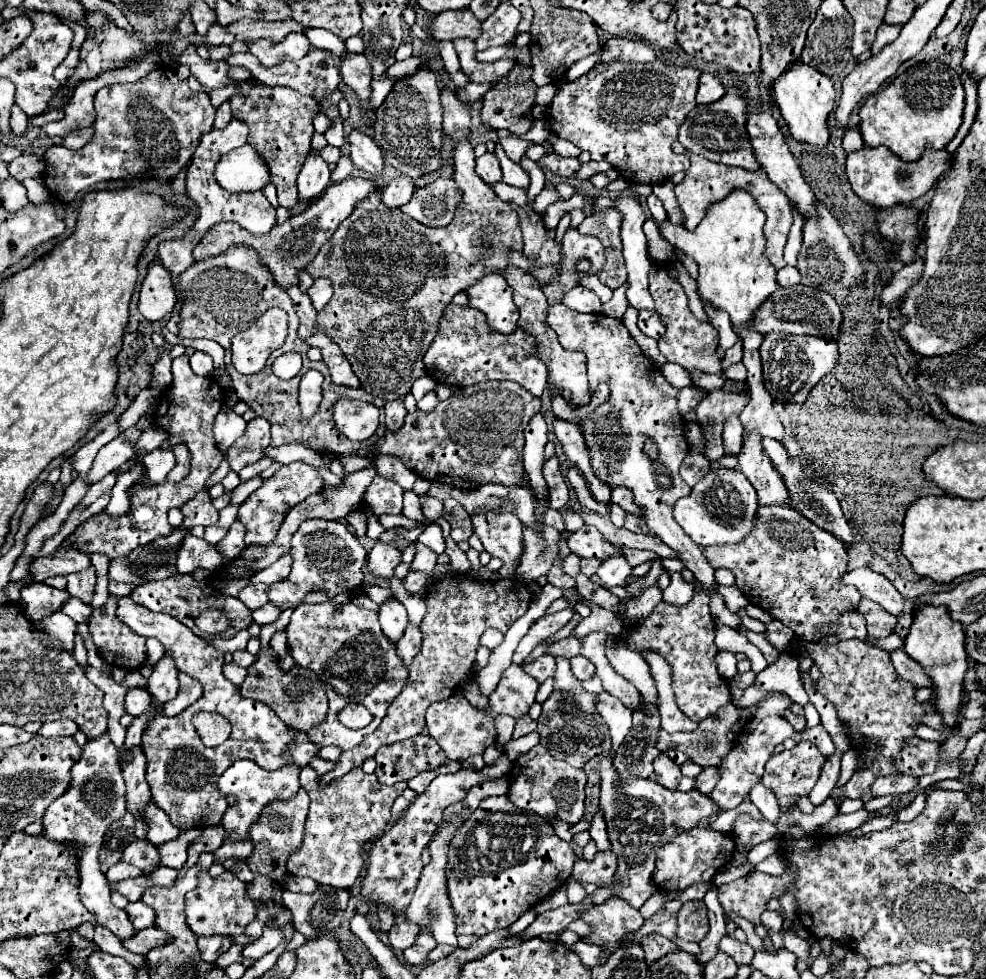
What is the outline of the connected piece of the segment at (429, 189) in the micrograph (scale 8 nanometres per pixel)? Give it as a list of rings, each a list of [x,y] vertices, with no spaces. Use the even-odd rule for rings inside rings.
[[[436,179],[426,187],[414,191],[410,203],[402,207],[402,213],[424,223],[428,227],[446,227],[462,199],[462,191],[454,179]]]

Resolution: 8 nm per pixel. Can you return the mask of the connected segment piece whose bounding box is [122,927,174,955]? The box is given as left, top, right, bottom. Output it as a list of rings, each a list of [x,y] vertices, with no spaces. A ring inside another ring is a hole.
[[[150,927],[150,929],[144,929],[144,931],[138,931],[136,939],[128,939],[128,943],[122,943],[128,951],[132,953],[140,953],[140,955],[146,955],[150,949],[158,947],[158,945],[166,945],[174,941],[172,935],[168,935],[166,931],[158,929],[158,927]]]

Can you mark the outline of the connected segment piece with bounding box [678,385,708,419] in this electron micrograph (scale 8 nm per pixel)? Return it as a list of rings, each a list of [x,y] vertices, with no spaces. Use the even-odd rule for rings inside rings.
[[[693,385],[679,390],[678,403],[680,403],[680,415],[686,419],[690,411],[694,411],[694,407],[700,403],[700,399],[708,395],[708,392],[702,388],[696,388]]]

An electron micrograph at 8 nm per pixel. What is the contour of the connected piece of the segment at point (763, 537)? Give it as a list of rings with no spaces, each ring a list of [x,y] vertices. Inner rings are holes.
[[[758,505],[754,529],[740,543],[710,545],[710,547],[704,547],[702,551],[714,569],[726,567],[734,573],[738,589],[746,595],[746,599],[752,605],[768,611],[774,619],[790,627],[794,635],[804,637],[806,641],[812,641],[812,643],[816,643],[816,639],[812,639],[812,631],[816,631],[816,627],[824,627],[824,623],[832,623],[832,619],[836,619],[840,611],[856,609],[860,603],[858,589],[842,583],[842,577],[848,571],[846,569],[848,553],[844,543],[840,543],[838,539],[832,539],[832,535],[828,535],[826,531],[820,531],[814,523],[808,523],[804,515],[800,515],[796,509],[788,505]]]

